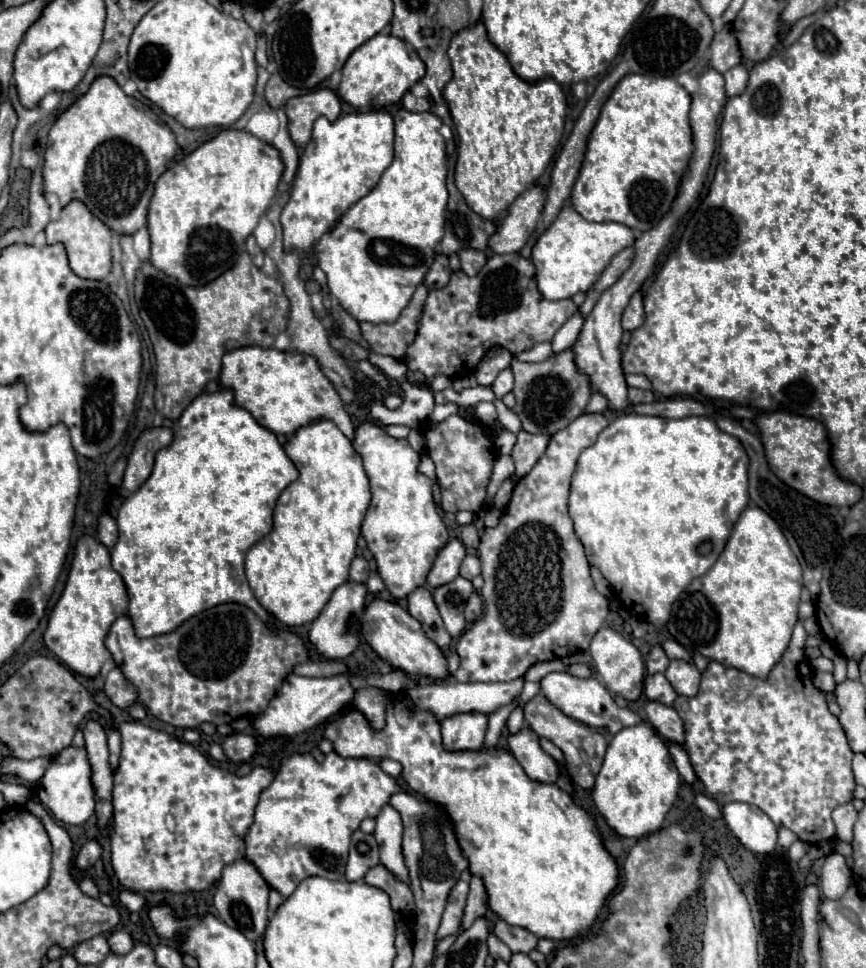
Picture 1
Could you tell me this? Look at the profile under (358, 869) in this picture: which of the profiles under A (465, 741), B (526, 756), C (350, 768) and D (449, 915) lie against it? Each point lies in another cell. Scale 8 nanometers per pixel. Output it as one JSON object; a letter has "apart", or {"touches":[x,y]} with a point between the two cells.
{"A":"apart","B":"apart","C":{"touches":[348,853]},"D":"apart"}

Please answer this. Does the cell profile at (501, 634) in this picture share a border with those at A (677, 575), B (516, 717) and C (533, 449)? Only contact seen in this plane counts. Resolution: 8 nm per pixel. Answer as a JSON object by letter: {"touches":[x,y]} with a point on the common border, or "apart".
{"A":{"touches":[570,493]},"B":"apart","C":{"touches":[538,459]}}

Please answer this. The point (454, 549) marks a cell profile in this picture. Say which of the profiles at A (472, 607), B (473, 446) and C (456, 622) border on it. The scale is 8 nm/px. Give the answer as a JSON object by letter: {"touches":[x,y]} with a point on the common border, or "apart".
{"A":"apart","B":"apart","C":{"touches":[445,583]}}

